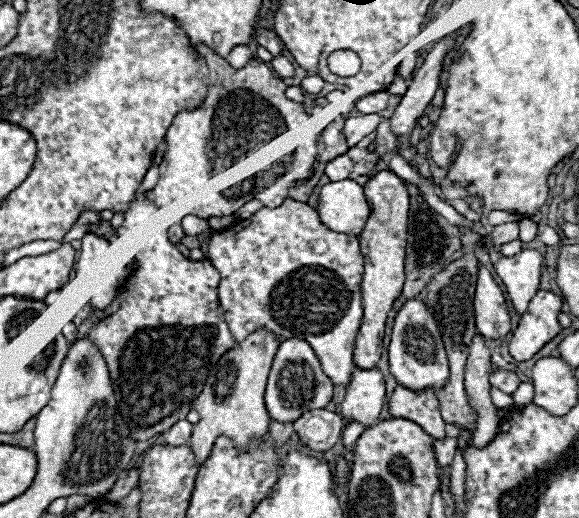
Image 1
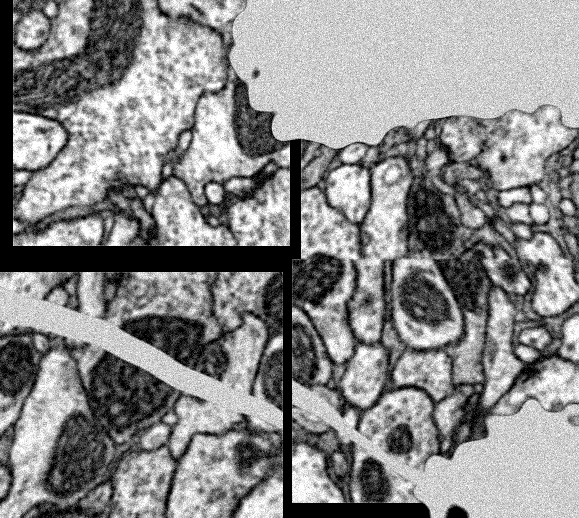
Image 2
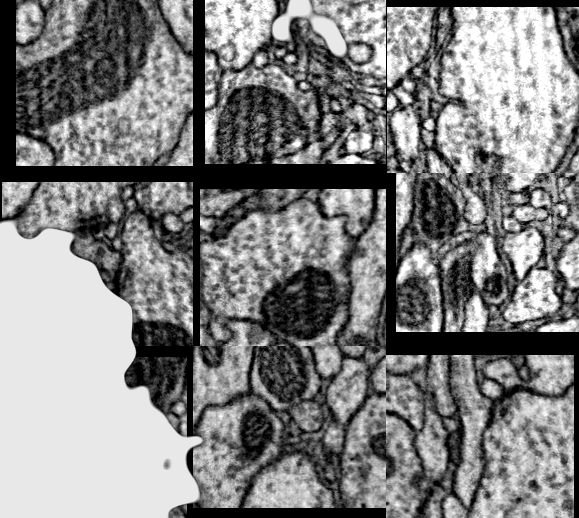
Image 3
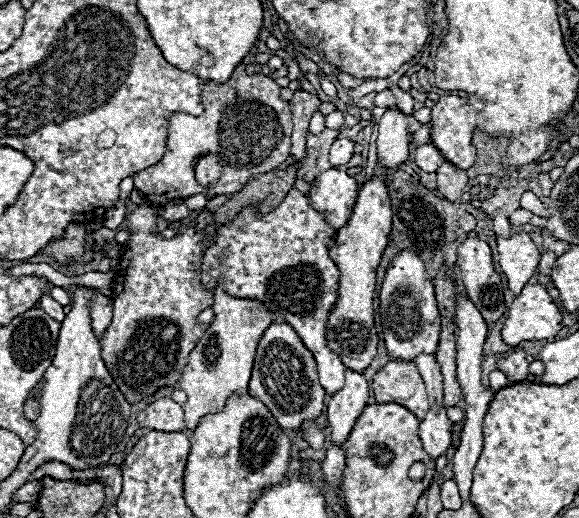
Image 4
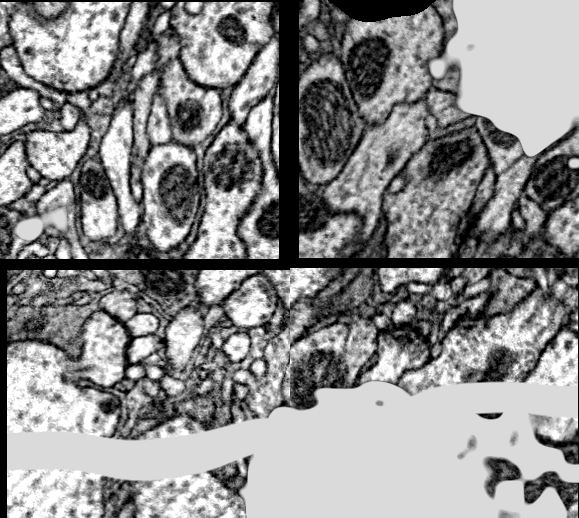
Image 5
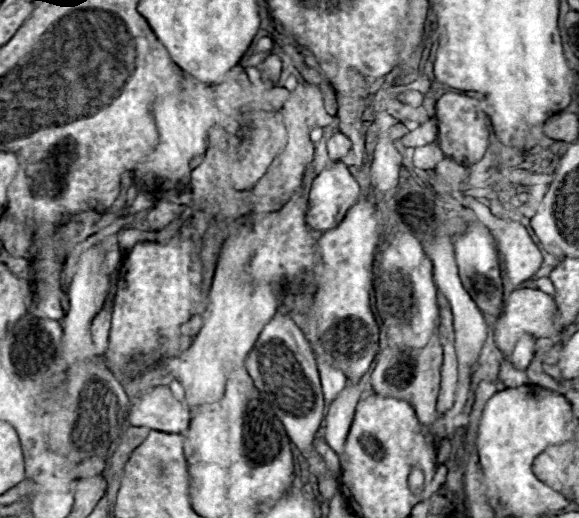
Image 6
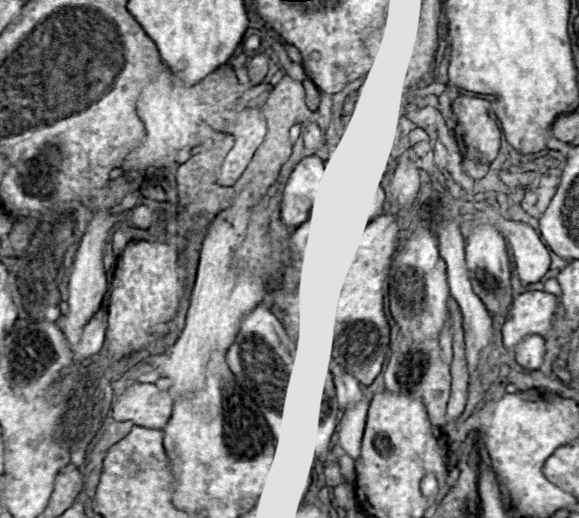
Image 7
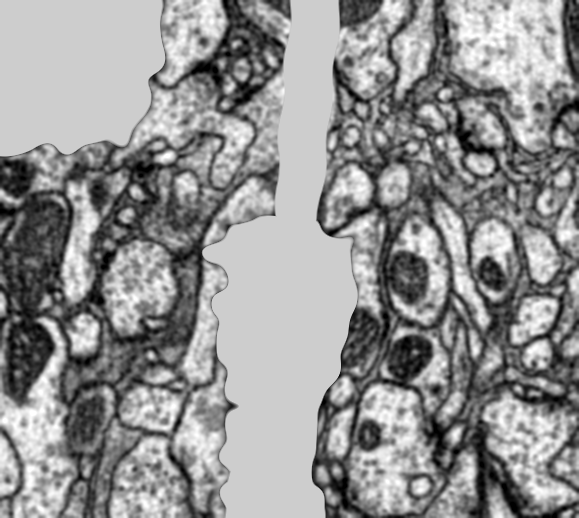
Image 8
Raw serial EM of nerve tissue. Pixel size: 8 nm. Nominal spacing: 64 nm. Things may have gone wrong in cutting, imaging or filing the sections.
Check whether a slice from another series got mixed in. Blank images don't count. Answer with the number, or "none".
none

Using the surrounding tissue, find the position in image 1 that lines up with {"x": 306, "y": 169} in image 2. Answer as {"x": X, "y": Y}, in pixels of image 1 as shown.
{"x": 291, "y": 182}

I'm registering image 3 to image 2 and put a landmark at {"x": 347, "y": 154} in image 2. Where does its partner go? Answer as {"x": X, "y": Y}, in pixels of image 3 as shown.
{"x": 351, "y": 143}

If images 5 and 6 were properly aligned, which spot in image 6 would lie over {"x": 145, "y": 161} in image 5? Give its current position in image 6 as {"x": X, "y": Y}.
{"x": 439, "y": 328}

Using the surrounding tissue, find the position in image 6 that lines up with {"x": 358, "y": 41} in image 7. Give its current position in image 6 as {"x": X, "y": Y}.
{"x": 373, "y": 45}

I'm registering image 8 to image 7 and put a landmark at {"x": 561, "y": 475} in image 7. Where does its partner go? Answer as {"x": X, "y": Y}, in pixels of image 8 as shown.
{"x": 566, "y": 475}

